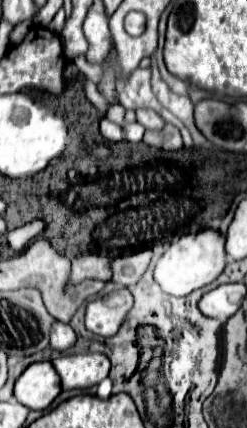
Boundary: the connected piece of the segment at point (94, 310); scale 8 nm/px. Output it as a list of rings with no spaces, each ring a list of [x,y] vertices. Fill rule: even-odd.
[[[117,289],[107,293],[105,299],[95,299],[87,305],[85,325],[89,331],[101,337],[113,337],[133,307],[133,295],[129,289]]]

